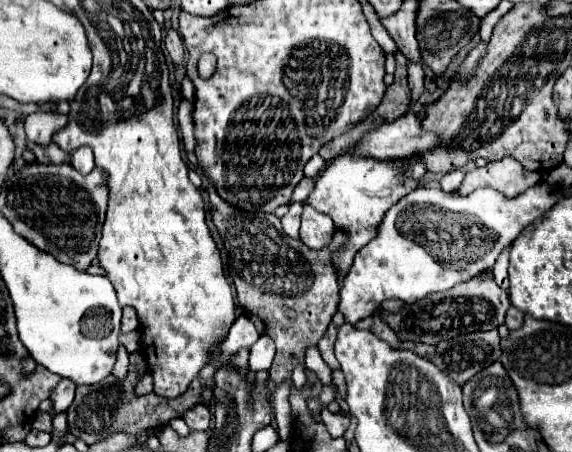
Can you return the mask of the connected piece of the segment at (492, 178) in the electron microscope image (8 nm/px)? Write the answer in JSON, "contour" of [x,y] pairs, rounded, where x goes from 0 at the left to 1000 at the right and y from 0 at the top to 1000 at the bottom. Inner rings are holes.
{"contour":[[[881,347],[855,358],[844,372],[827,372],[813,385],[813,398],[795,420],[802,434],[816,434],[834,416],[862,416],[886,438],[900,438],[948,396],[944,381],[920,378],[904,354]]]}

